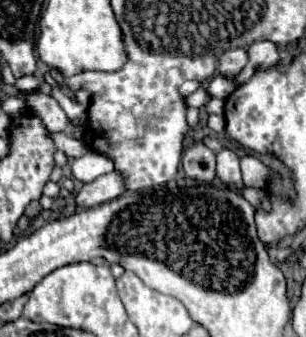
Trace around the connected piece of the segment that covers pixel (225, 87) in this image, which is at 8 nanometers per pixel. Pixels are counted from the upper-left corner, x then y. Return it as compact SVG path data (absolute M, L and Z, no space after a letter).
M223 75L213 77L211 83L209 83L209 87L207 87L209 95L211 95L211 97L217 97L217 99L225 99L225 97L229 97L229 93L233 93L233 89L235 89L235 83L229 81L229 79L223 77Z

